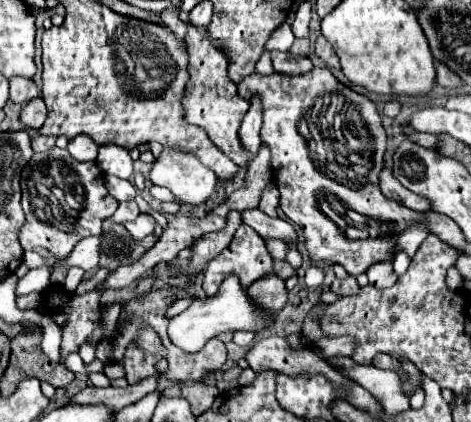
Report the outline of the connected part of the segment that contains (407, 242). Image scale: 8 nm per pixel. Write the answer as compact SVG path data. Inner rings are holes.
M411 225L407 227L399 239L397 239L397 245L401 249L405 249L409 253L409 257L415 255L415 251L419 249L419 245L425 241L425 237L429 235L429 229L425 229L425 225Z

